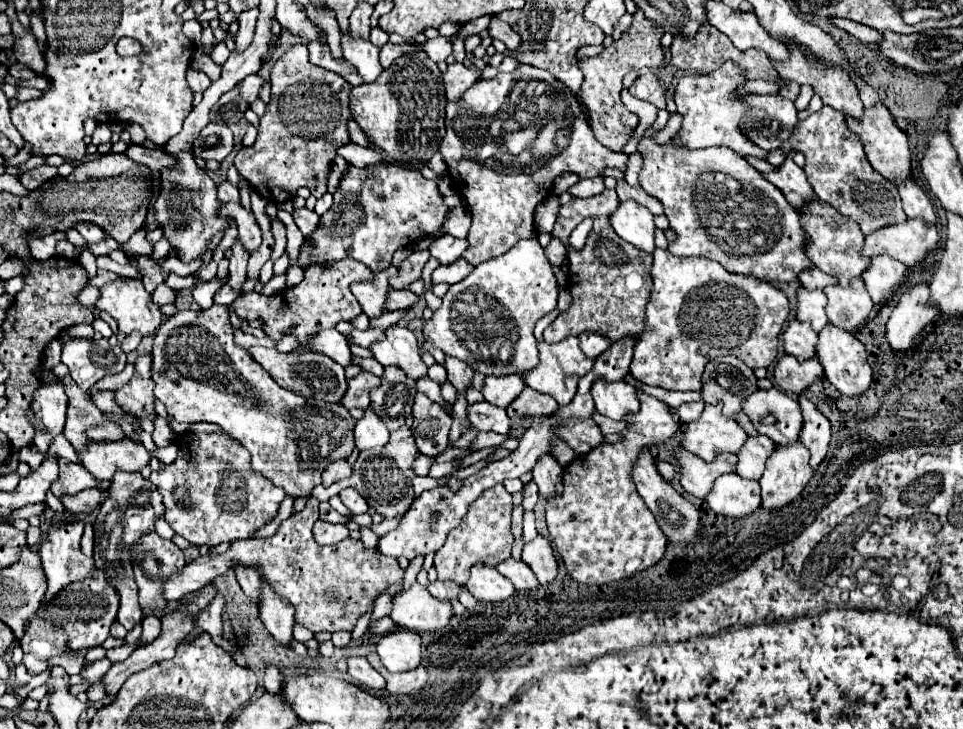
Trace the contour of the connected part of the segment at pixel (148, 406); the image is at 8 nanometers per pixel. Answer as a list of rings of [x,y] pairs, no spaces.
[[[142,355],[134,361],[134,375],[132,379],[114,391],[114,399],[118,405],[126,407],[128,411],[142,417],[144,411],[150,411],[154,419],[154,381],[150,375],[150,355]]]

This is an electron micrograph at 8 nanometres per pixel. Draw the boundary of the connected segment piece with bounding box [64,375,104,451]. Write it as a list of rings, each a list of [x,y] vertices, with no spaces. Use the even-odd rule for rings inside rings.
[[[66,375],[64,379],[66,395],[68,395],[68,415],[66,415],[66,427],[64,437],[74,445],[76,451],[82,451],[86,447],[86,429],[96,427],[104,421],[100,409],[94,405],[94,401],[84,393],[76,383],[72,383],[72,377]]]

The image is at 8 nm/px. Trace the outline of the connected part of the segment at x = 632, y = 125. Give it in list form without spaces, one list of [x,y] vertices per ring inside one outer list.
[[[636,11],[632,15],[632,25],[622,33],[622,39],[614,41],[610,47],[606,47],[600,55],[592,59],[578,59],[578,67],[584,73],[584,83],[580,87],[578,97],[588,107],[588,117],[590,117],[590,127],[594,131],[594,137],[612,151],[620,151],[638,125],[638,117],[630,113],[620,101],[622,79],[628,71],[660,65],[664,61],[660,37],[662,31],[650,19],[646,19],[642,11]]]

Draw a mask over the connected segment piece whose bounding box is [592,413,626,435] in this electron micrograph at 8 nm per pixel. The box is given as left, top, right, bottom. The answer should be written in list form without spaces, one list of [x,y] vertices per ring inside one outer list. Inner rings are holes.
[[[594,413],[594,415],[592,415],[592,419],[596,421],[596,425],[600,427],[600,431],[602,431],[604,435],[608,435],[608,433],[620,433],[620,431],[626,427],[626,423],[624,423],[624,421],[614,421],[614,419],[602,417],[600,413]]]

